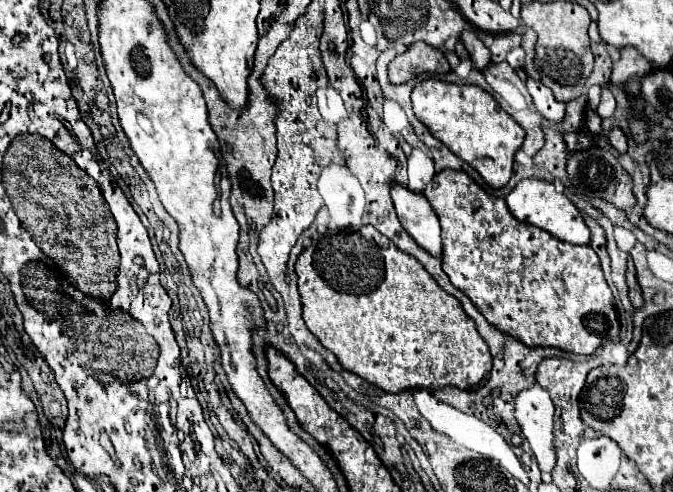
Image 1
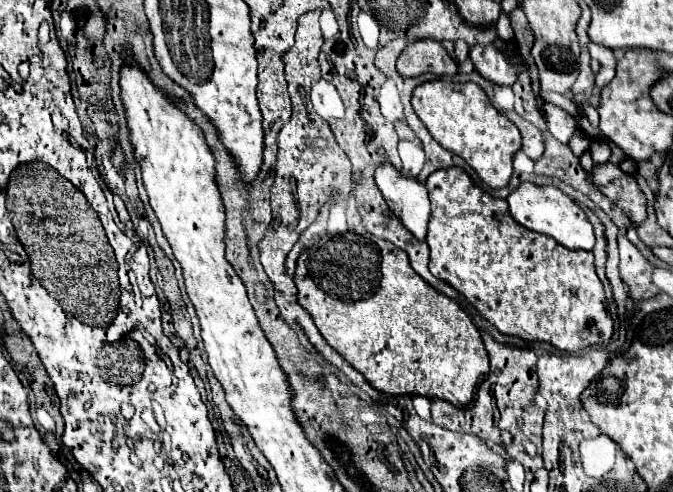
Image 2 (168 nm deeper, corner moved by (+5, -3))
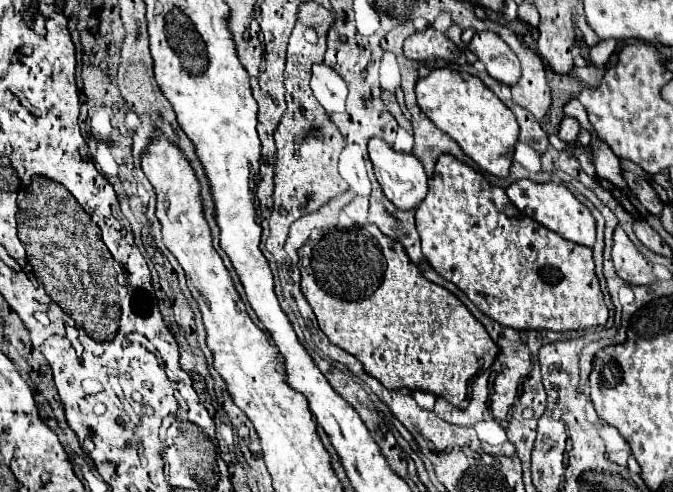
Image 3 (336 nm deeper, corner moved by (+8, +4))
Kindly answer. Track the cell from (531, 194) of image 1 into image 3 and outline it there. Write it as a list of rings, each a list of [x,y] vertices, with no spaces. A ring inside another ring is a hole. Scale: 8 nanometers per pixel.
[[[517,180],[505,192],[507,192],[509,200],[513,202],[513,206],[521,214],[525,214],[525,216],[533,218],[535,222],[539,222],[541,226],[557,232],[565,240],[571,240],[571,242],[577,242],[583,246],[595,244],[595,218],[593,218],[593,214],[563,184],[555,184],[555,182],[537,184],[533,180]]]

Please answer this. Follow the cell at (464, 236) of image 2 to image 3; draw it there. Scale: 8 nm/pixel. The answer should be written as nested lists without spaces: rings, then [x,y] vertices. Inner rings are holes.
[[[441,154],[435,174],[429,180],[429,194],[417,206],[417,230],[427,262],[445,280],[459,286],[467,298],[489,318],[513,330],[589,330],[605,326],[609,312],[595,276],[591,248],[573,244],[525,218],[511,206],[503,188],[491,186],[481,172],[459,162],[451,154]]]

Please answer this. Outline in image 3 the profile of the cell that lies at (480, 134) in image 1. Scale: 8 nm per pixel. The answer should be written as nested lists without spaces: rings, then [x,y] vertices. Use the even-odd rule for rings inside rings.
[[[437,68],[437,70],[431,70],[427,78],[421,78],[417,82],[415,92],[417,92],[417,104],[421,106],[425,116],[439,130],[449,134],[461,146],[461,150],[471,160],[477,162],[477,166],[483,172],[489,172],[489,174],[499,176],[499,178],[505,178],[509,174],[513,150],[515,150],[515,144],[517,144],[517,138],[519,138],[519,124],[517,124],[513,112],[477,76],[461,74],[461,72],[455,72],[455,70],[449,70],[449,68]]]

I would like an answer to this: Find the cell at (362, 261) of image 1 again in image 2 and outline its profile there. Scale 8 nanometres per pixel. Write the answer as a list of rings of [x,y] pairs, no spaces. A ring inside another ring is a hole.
[[[348,231],[334,235],[302,251],[294,283],[298,287],[298,303],[312,315],[326,341],[380,393],[426,395],[466,407],[474,397],[476,385],[488,377],[488,353],[468,313],[454,299],[432,289],[410,267],[408,255],[394,243],[370,233]]]

